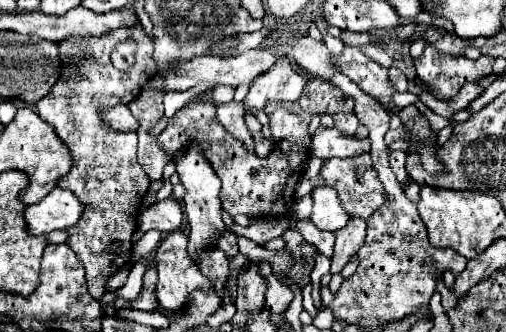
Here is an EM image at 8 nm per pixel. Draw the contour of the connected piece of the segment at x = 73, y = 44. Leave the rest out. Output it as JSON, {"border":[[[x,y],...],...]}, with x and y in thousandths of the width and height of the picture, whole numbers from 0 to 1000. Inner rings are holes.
{"border":[[[279,75],[259,87],[231,87],[204,111],[140,111],[117,130],[121,238],[109,250],[101,280],[69,310],[73,340],[85,364],[101,370],[117,419],[140,449],[140,521],[117,545],[121,569],[132,569],[172,617],[164,654],[132,696],[132,738],[152,762],[172,810],[176,883],[200,907],[211,883],[211,840],[231,816],[259,798],[259,714],[271,696],[283,593],[294,575],[298,539],[271,491],[269,398],[237,398],[200,364],[196,328],[215,328],[239,310],[259,310],[283,268],[283,256],[310,220],[302,184],[302,123],[287,105]],[[263,117],[271,130],[267,190],[251,214],[235,214],[219,196],[215,160],[231,130]],[[239,774],[239,798],[227,786]]]}

